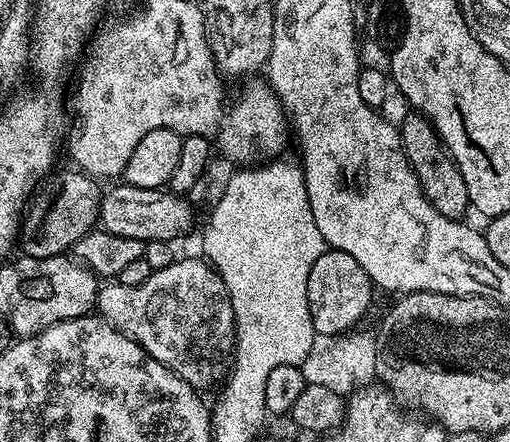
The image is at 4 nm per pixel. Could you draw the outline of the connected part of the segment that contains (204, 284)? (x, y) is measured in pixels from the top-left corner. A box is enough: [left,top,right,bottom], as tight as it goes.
[96,257,236,392]

